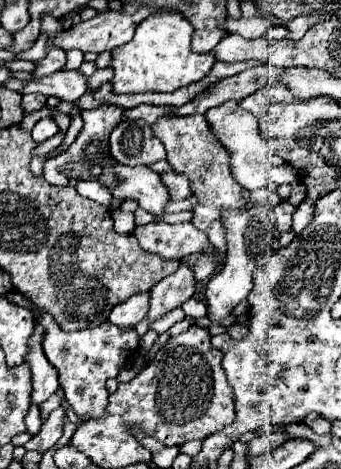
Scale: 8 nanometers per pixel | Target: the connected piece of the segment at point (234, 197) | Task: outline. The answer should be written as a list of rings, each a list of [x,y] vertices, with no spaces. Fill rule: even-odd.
[[[202,114],[194,116],[162,116],[154,126],[152,132],[156,138],[162,140],[166,146],[166,162],[172,166],[174,172],[188,176],[192,182],[192,194],[198,198],[196,206],[192,208],[192,224],[202,230],[218,254],[226,252],[226,228],[222,226],[220,212],[222,208],[238,208],[244,204],[242,200],[242,186],[230,174],[230,156],[220,146],[218,138],[210,130],[206,118]]]

